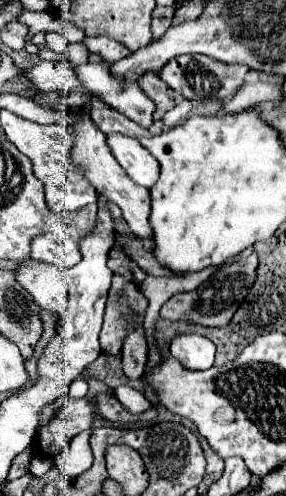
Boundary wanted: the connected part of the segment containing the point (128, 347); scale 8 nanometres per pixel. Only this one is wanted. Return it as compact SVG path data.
M138 325L126 339L122 347L122 365L124 365L124 375L132 381L142 379L144 369L148 363L148 345L142 333L142 325Z

